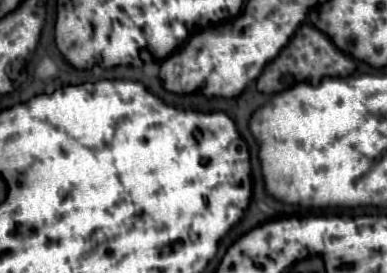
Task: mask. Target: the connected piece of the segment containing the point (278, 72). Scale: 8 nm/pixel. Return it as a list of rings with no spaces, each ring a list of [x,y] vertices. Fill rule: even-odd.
[[[303,23],[289,45],[265,67],[265,71],[257,79],[257,91],[261,93],[279,93],[283,89],[293,87],[295,83],[311,83],[317,85],[323,77],[349,77],[355,71],[355,63],[351,57],[341,53],[327,35],[315,29],[311,23]]]

